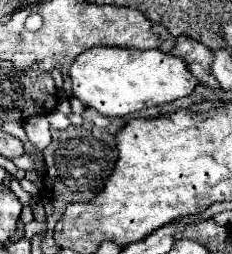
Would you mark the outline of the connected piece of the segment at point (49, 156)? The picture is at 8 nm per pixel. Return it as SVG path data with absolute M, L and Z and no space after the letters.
M86 109L82 115L84 123L80 127L70 125L64 131L52 131L52 143L44 149L46 173L43 173L42 198L52 191L55 195L68 194L68 203L88 203L102 189L106 179L114 171L118 159L118 149L114 135L126 123L122 117L104 117L94 109Z

